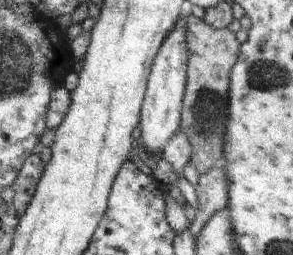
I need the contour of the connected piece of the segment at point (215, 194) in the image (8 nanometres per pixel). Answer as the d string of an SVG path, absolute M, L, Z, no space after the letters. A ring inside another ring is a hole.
M216 168L200 176L196 187L199 207L191 222L189 231L197 239L212 216L229 204L230 182L223 168Z

